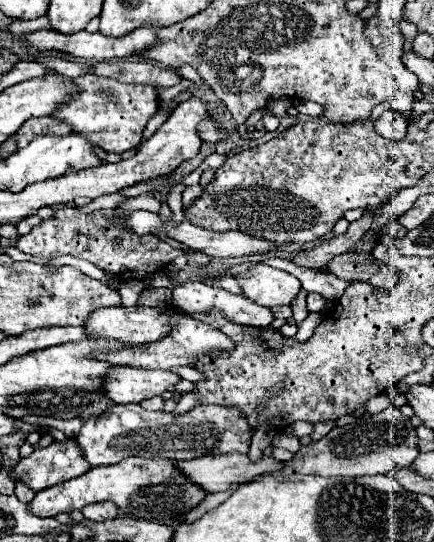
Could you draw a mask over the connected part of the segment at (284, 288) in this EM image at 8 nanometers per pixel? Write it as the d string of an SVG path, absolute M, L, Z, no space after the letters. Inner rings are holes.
M257 264L239 278L243 294L261 306L283 306L291 304L301 290L299 280L279 268Z

